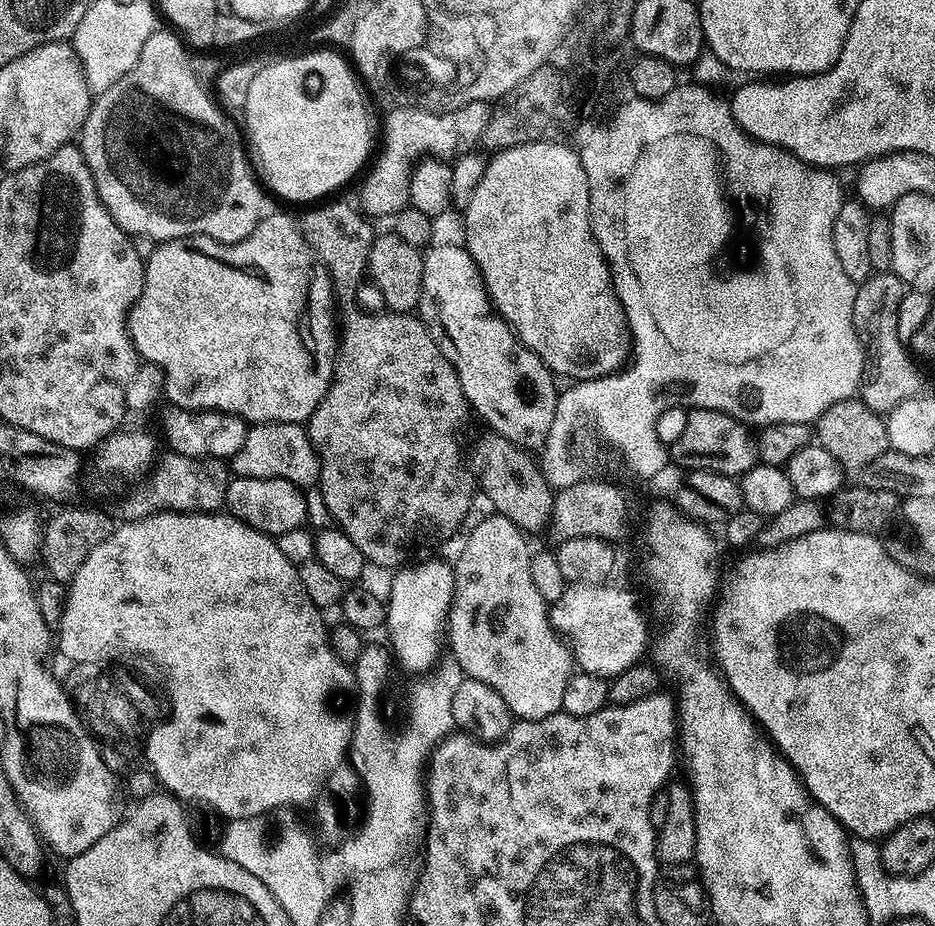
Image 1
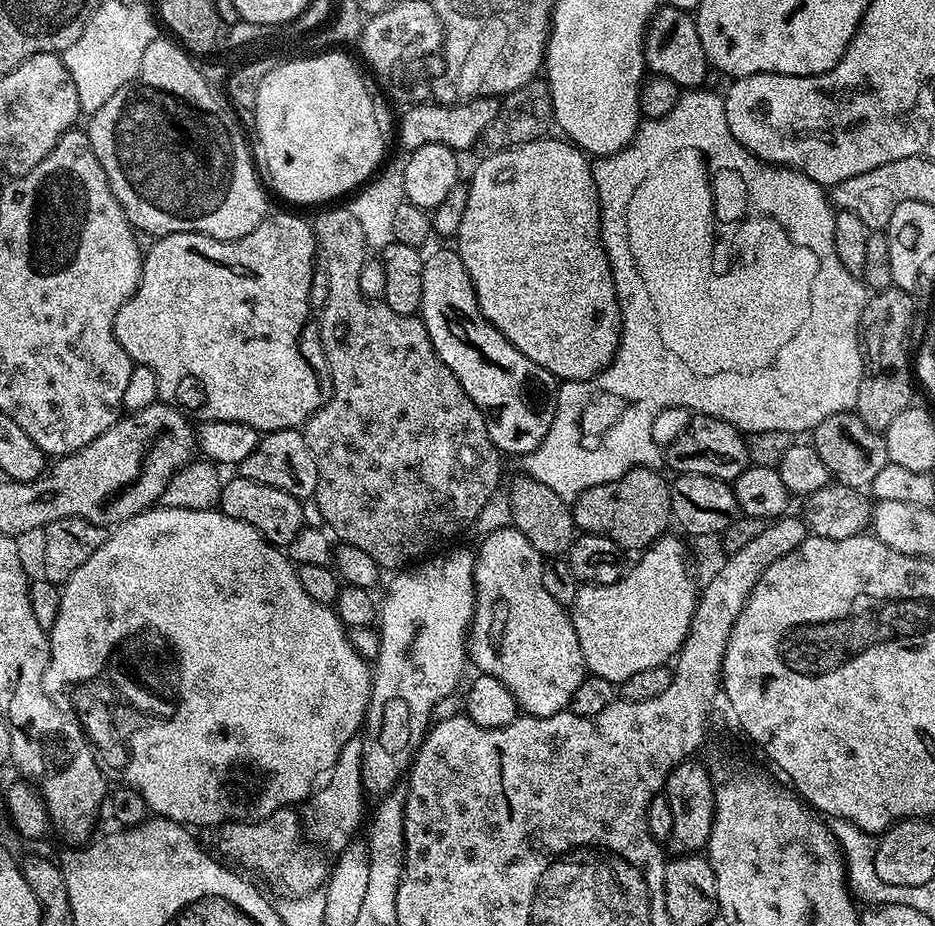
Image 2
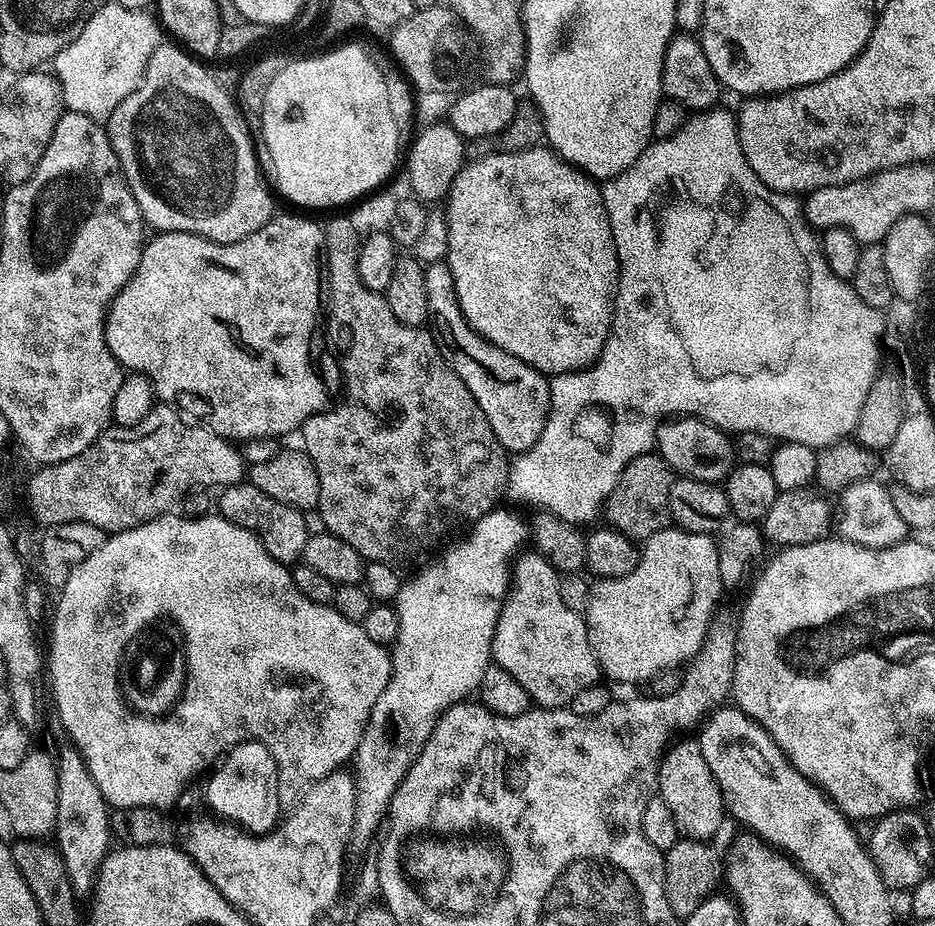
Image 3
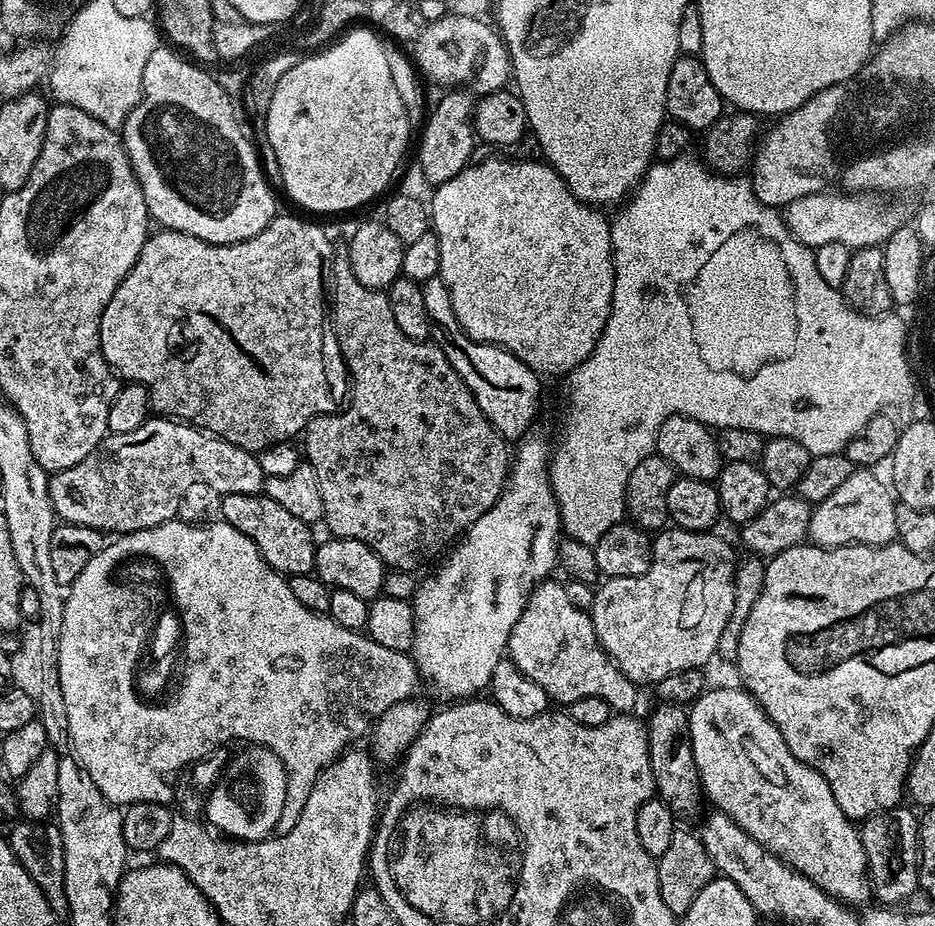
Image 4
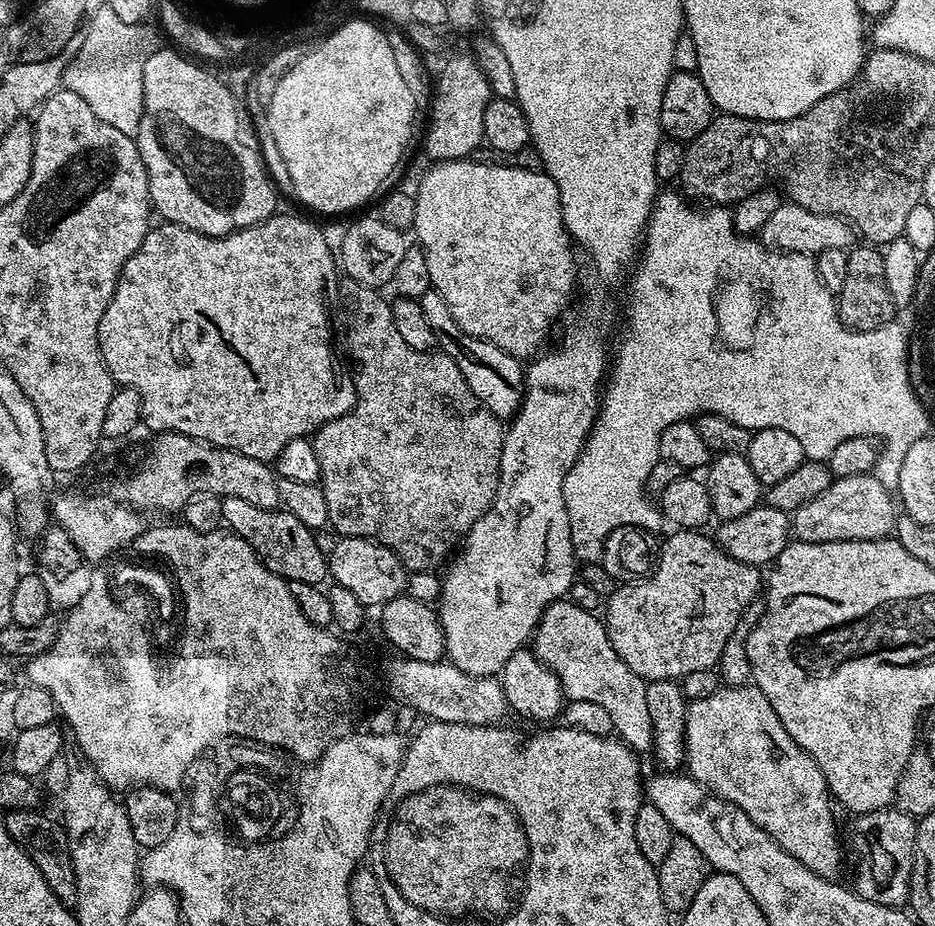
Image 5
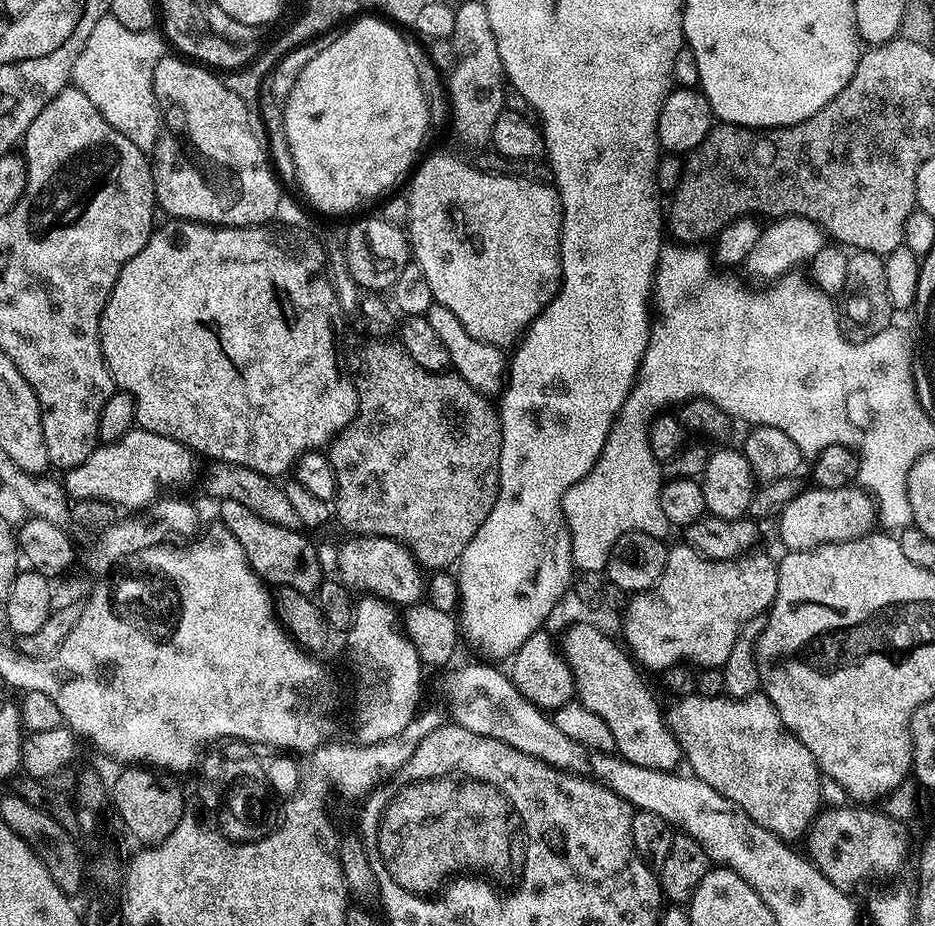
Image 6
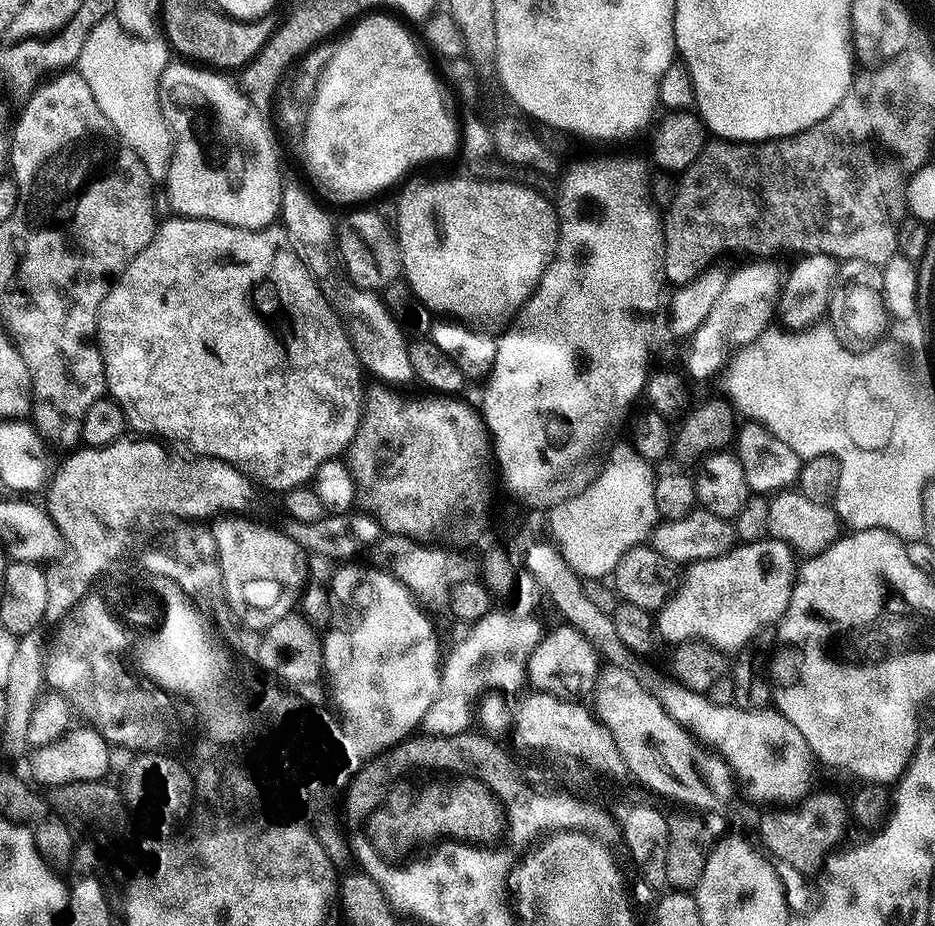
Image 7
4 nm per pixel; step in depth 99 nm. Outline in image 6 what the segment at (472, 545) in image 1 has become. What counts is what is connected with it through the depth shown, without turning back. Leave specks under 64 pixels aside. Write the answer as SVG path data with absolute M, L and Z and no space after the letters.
M576 624L565 634L564 644L562 640L562 651L576 678L576 696L579 703L584 704L586 710L598 714L598 718L602 718L602 722L610 726L614 734L616 752L625 760L634 762L634 766L675 773L679 769L677 768L679 764L682 764L680 743L668 729L665 713L656 705L651 690L644 685L644 680L640 677L641 669L634 663L633 657L623 647L620 648L592 624Z

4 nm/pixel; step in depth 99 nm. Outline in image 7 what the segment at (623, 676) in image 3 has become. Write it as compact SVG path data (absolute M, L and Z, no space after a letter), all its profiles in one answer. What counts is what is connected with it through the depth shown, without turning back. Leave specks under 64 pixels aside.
M761 538L749 544L743 542L737 543L725 556L710 558L709 560L696 560L694 563L687 565L687 567L683 569L684 577L682 577L681 580L679 577L674 591L669 595L668 600L665 601L662 607L655 613L654 628L658 633L659 639L661 636L662 639L669 640L669 645L672 646L685 642L708 644L709 647L715 649L717 652L725 654L736 654L741 650L747 649L749 647L748 643L750 643L767 624L769 624L769 626L775 625L784 616L784 611L786 610L786 606L790 600L790 594L792 593L792 582L794 579L794 563L792 564L792 559L794 559L794 553L788 545L783 544L782 541L775 538Z

